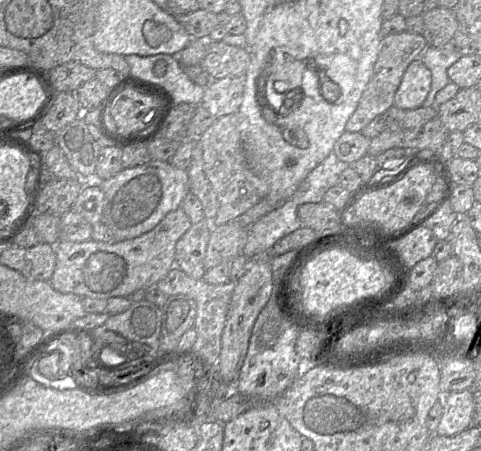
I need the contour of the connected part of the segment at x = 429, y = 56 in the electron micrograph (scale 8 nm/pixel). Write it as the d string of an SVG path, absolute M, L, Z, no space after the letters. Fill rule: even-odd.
M452 42L440 47L427 46L420 58L430 70L432 82L422 106L434 105L436 93L450 82L447 69L460 57L461 54Z

